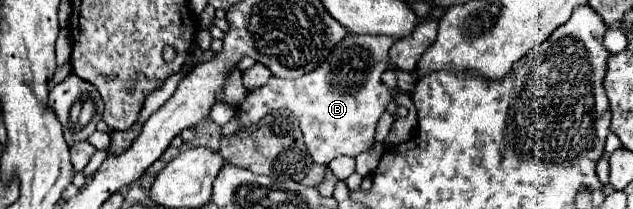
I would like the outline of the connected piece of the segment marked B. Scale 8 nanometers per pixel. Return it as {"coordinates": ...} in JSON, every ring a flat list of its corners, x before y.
{"coordinates":[[347,33,347,37,333,47,333,51,325,57,323,63,319,63,311,73,299,77,299,79,279,79,271,77,263,87,247,91,243,103,237,107,239,115,239,129,247,129,255,125,259,119,267,115,269,109,279,109,285,107,289,109,303,131,303,141,305,147,315,163,329,163,331,159,339,155,349,155,355,157,361,151,367,151,375,143,375,125,381,119,381,115,387,111,387,105,393,101,395,89,389,89,383,85,381,75,389,67,389,49,395,43,395,37,387,35,357,35,357,33]]}

